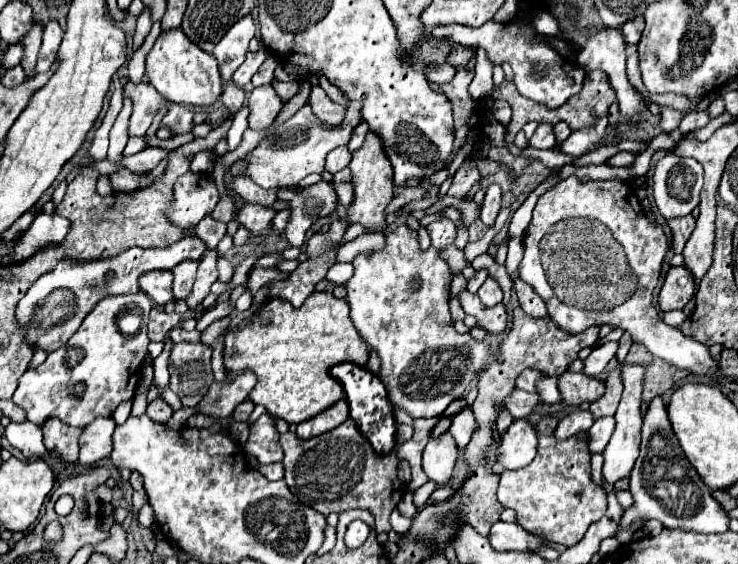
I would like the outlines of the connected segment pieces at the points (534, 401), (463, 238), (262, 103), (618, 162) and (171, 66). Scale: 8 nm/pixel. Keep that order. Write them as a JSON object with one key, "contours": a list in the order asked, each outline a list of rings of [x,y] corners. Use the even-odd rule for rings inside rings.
{"contours":[[[[514,388],[506,398],[504,398],[504,406],[506,410],[512,414],[512,418],[524,418],[528,416],[540,402],[540,396],[534,392],[522,392],[518,388]]],[[[461,216],[460,223],[456,227],[457,228],[457,234],[456,234],[456,238],[454,240],[454,245],[460,250],[463,250],[464,247],[469,242],[468,227],[464,227],[464,226],[465,225],[463,223],[463,218]]],[[[268,84],[254,88],[250,93],[248,106],[250,106],[250,128],[266,130],[268,126],[272,126],[272,122],[284,108],[284,102],[274,93],[271,84]]],[[[622,150],[622,152],[618,152],[616,156],[610,158],[610,164],[612,164],[612,166],[618,166],[618,168],[624,168],[624,166],[630,166],[632,158],[636,160],[636,156],[638,156],[638,154],[634,154],[634,152],[626,152],[626,150]]],[[[180,28],[160,34],[146,60],[146,78],[164,100],[190,106],[212,106],[220,98],[224,86],[216,58],[190,42]]]]}

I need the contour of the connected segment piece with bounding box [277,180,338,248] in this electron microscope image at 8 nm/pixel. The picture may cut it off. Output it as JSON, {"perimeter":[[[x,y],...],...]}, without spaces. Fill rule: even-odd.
{"perimeter":[[[324,180],[310,184],[298,192],[293,188],[284,188],[284,192],[279,192],[277,197],[290,206],[292,214],[284,232],[290,246],[296,248],[304,244],[306,232],[312,228],[312,224],[316,224],[318,218],[328,218],[338,208],[336,190]]]}

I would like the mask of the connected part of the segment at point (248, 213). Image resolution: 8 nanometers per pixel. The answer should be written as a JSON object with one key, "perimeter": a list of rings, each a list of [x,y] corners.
{"perimeter":[[[244,204],[244,208],[238,212],[238,218],[248,228],[248,232],[260,234],[262,230],[270,228],[270,222],[274,218],[274,210],[258,206],[258,204]]]}

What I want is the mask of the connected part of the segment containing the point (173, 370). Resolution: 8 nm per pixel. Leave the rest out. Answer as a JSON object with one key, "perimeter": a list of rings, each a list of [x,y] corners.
{"perimeter":[[[202,342],[172,344],[170,356],[170,390],[178,394],[184,406],[198,406],[214,382],[212,368],[212,346]]]}

